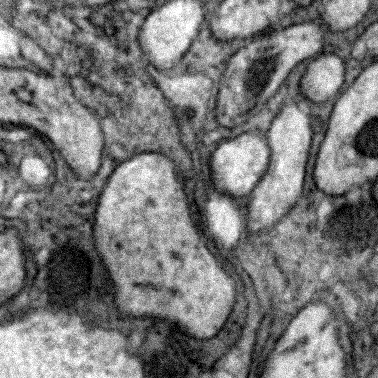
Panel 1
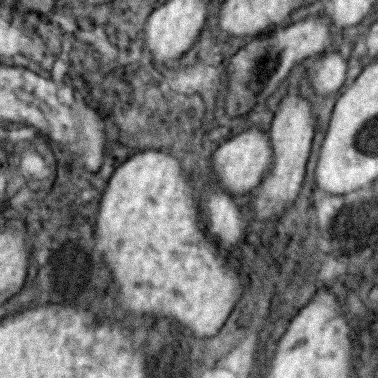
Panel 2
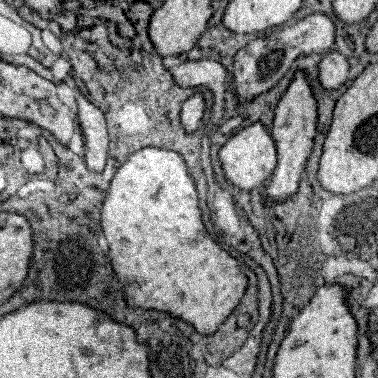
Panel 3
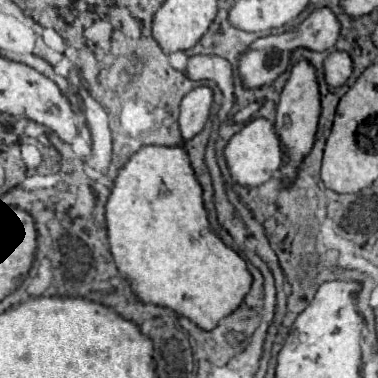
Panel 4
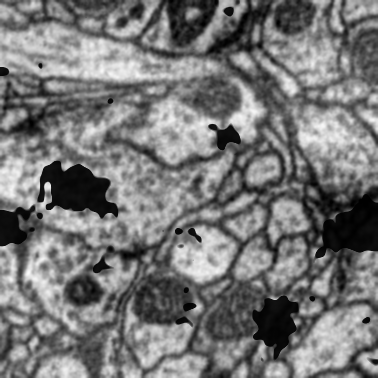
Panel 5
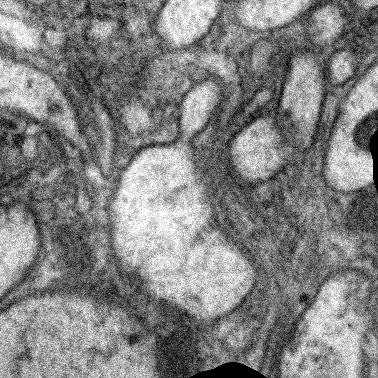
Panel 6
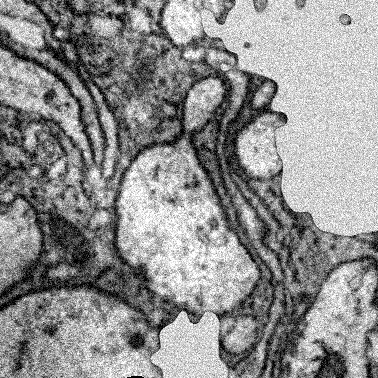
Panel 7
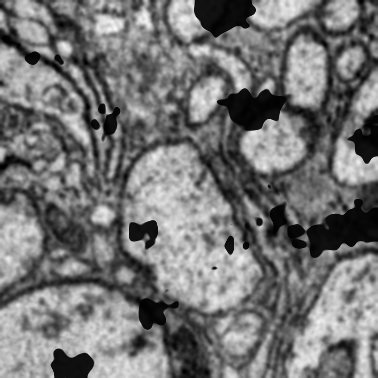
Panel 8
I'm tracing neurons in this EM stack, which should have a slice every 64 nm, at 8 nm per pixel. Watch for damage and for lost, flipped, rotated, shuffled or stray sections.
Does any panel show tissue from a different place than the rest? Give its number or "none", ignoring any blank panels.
5

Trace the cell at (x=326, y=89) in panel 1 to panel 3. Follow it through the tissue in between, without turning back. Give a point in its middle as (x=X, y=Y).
(x=334, y=70)

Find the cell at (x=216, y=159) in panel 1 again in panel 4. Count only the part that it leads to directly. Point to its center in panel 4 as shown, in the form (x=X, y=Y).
(x=254, y=155)

